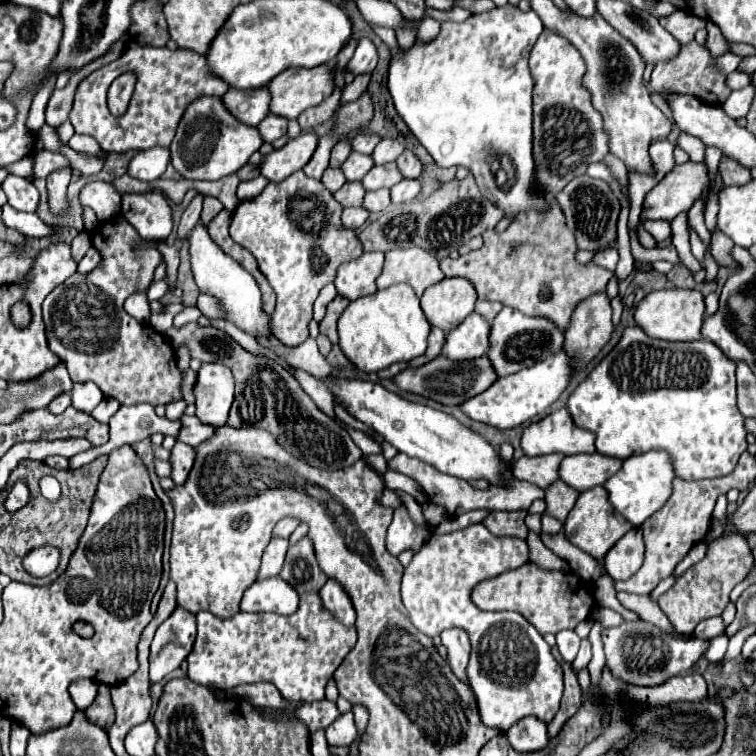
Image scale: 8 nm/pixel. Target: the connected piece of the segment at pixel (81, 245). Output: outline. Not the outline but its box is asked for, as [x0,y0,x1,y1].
[71,230,91,262]

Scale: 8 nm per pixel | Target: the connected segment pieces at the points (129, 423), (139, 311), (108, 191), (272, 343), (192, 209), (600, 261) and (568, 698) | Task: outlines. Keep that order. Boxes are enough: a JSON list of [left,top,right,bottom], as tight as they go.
[[69,404,181,469],[125,294,151,324],[79,180,121,222],[259,336,333,378],[174,194,205,250],[593,248,619,272],[549,646,583,738]]

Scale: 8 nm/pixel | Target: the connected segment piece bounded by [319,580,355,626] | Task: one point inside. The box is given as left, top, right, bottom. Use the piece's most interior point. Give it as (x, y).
(333, 598)

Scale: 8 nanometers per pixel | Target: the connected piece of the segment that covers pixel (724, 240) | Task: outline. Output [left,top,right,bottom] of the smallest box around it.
[711,230,737,266]

